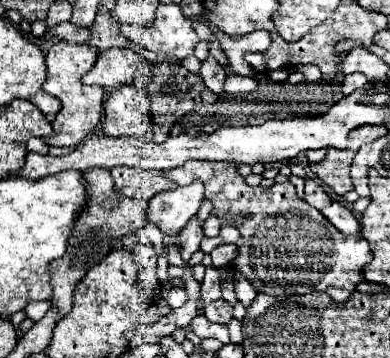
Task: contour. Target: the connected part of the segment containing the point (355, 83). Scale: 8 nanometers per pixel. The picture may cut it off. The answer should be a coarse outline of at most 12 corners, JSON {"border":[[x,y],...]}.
{"border":[[350,74],[342,78],[342,94],[370,88],[364,74]]}

